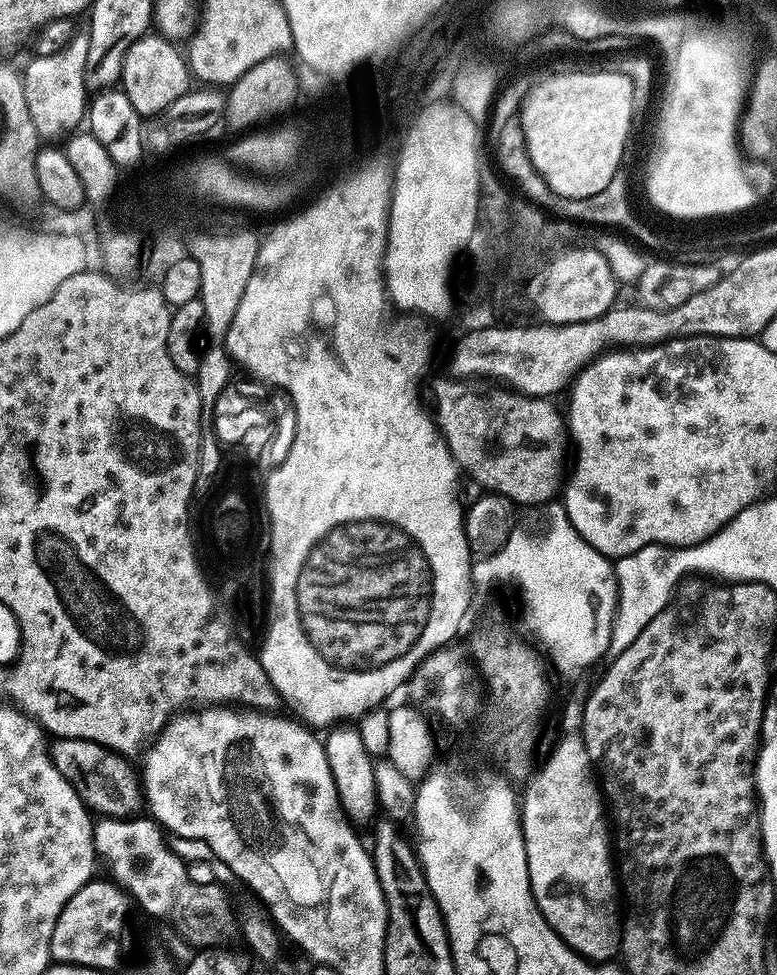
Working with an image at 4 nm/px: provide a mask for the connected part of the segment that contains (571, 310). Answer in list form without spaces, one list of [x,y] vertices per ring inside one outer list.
[[[573,246],[553,266],[551,279],[548,280],[544,296],[538,303],[538,312],[540,309],[544,315],[541,317],[550,324],[573,324],[593,320],[606,314],[617,303],[616,289],[617,280],[599,249],[596,246]]]

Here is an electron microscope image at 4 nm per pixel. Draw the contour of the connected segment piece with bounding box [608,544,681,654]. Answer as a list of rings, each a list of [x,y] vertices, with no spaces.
[[[651,544],[615,561],[616,617],[608,647],[609,653],[624,652],[626,646],[630,646],[630,642],[634,642],[634,638],[638,638],[638,634],[642,634],[642,630],[646,630],[646,626],[650,626],[650,622],[658,618],[658,614],[662,614],[662,610],[673,603],[672,591],[678,588],[681,580],[676,574],[670,574],[672,560],[674,558],[666,554],[666,547],[663,544]]]

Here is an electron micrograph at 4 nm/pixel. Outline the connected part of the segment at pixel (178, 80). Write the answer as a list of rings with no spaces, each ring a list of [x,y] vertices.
[[[148,32],[134,42],[130,50],[126,50],[120,84],[126,98],[130,98],[130,106],[134,106],[141,118],[157,116],[162,110],[166,110],[166,106],[170,106],[170,102],[178,102],[178,98],[182,98],[182,94],[190,90],[188,61],[185,53],[176,48],[179,47],[173,41],[157,33]]]

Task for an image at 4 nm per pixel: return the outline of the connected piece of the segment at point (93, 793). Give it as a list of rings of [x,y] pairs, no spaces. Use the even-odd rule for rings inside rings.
[[[57,737],[49,747],[58,772],[75,788],[84,805],[96,816],[105,819],[129,819],[143,807],[143,789],[139,773],[130,766],[131,761],[121,754],[90,742],[88,739],[62,739]]]

